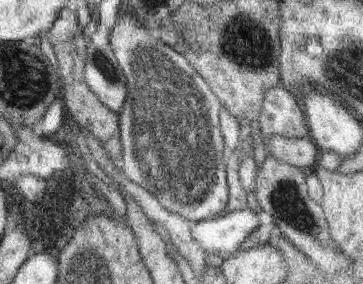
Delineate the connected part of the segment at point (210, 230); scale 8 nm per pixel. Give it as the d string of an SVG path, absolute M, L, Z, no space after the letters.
M252 208L225 211L213 218L189 224L190 236L206 257L209 254L231 253L260 225L260 214Z

